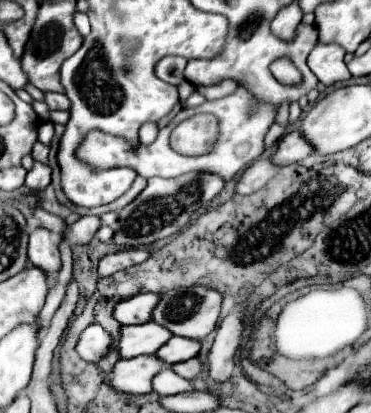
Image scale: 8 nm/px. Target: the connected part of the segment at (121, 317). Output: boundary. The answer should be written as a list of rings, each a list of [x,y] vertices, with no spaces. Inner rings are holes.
[[[146,292],[146,294],[138,294],[132,296],[130,300],[122,300],[116,308],[114,308],[114,318],[118,322],[126,324],[146,324],[148,320],[152,320],[152,312],[158,306],[160,296]]]

